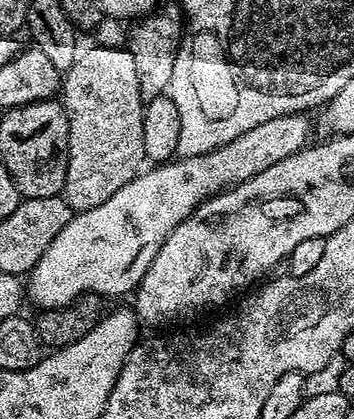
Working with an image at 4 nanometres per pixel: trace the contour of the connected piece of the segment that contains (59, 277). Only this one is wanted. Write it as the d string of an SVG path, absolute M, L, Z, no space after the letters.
M301 112L275 116L275 120L251 128L235 140L214 145L206 154L154 165L149 168L153 170L146 169L123 184L111 200L74 213L67 228L51 240L51 248L29 271L28 301L30 298L42 312L70 306L82 294L108 296L136 291L167 236L202 202L305 149L310 141L309 126L311 130L311 122L305 117Z

